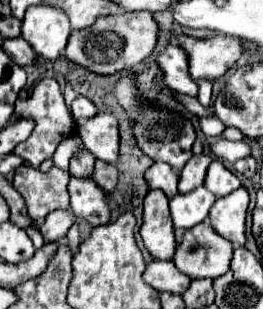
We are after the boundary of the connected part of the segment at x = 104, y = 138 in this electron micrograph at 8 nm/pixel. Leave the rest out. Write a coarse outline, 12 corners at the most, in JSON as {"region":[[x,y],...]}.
{"region":[[97,113],[77,127],[87,151],[117,161],[119,123]]}

